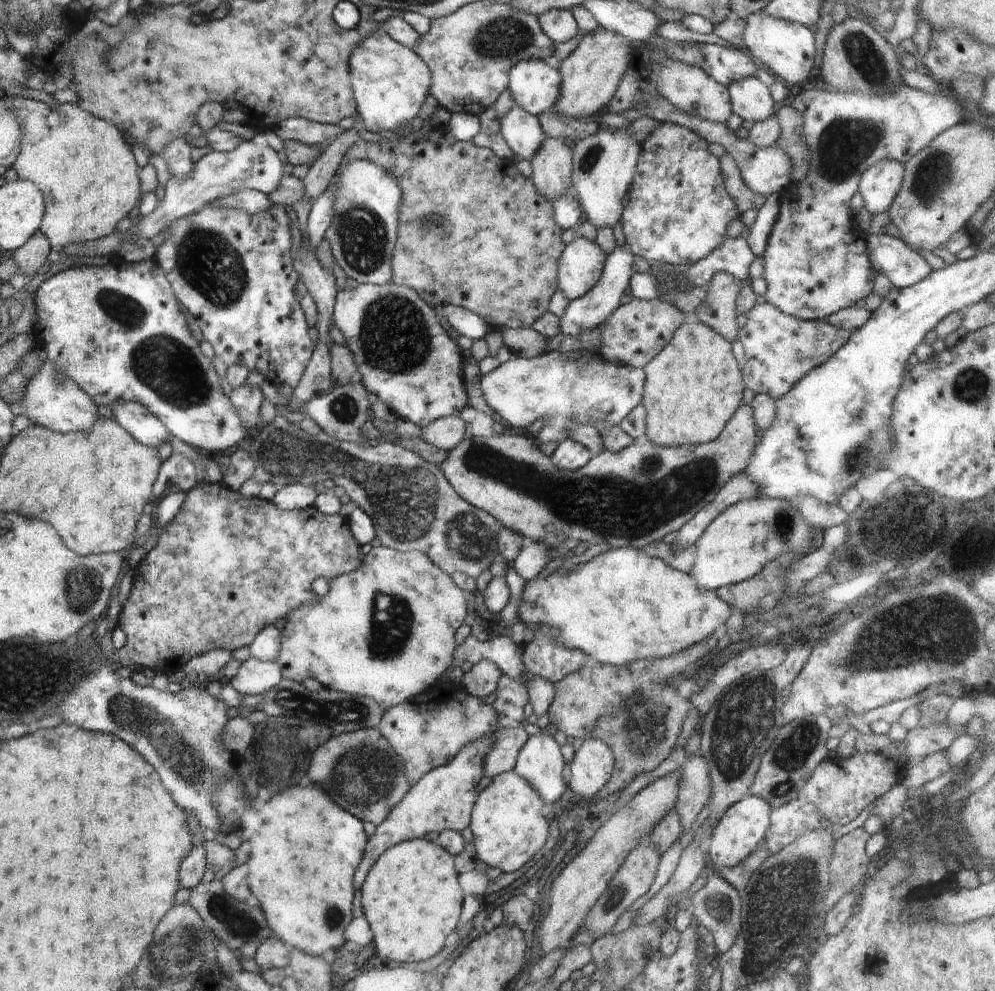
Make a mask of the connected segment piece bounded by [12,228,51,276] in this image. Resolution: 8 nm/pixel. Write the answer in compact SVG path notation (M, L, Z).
M39 228L26 244L14 251L12 258L15 260L20 274L34 276L46 269L44 266L50 250L51 244Z

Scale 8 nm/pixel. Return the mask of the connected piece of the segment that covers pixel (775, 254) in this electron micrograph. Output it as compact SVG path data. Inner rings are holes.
M905 84L884 96L811 89L797 95L791 105L802 113L803 135L810 151L811 165L806 178L798 186L791 182L784 193L780 192L780 212L763 254L763 279L767 284L763 296L766 303L798 320L822 321L839 310L854 306L873 292L872 280L876 274L870 274L872 263L868 256L866 233L854 220L850 208L850 200L859 190L864 171L882 159L906 164L940 133L962 122L965 110L971 107L950 95L928 93Z

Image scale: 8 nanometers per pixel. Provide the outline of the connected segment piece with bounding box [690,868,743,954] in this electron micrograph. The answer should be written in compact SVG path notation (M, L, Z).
M716 868L714 873L706 877L703 888L691 896L690 909L693 911L695 924L703 924L706 930L712 932L718 954L726 952L734 944L736 937L743 932L741 896L722 875L716 873Z

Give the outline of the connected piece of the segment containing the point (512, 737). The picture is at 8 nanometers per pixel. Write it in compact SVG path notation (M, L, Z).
M523 726L498 729L483 762L485 776L493 779L496 775L511 771L515 767L517 754L528 737Z

